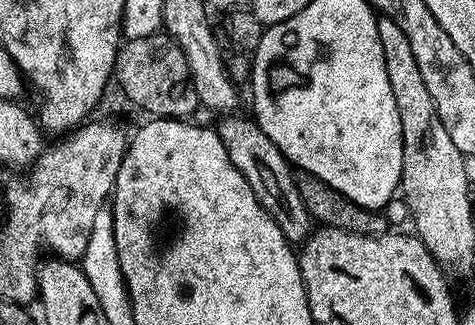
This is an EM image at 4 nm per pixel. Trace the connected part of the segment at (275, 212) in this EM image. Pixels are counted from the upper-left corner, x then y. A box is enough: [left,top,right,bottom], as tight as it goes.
[217,115,313,243]

